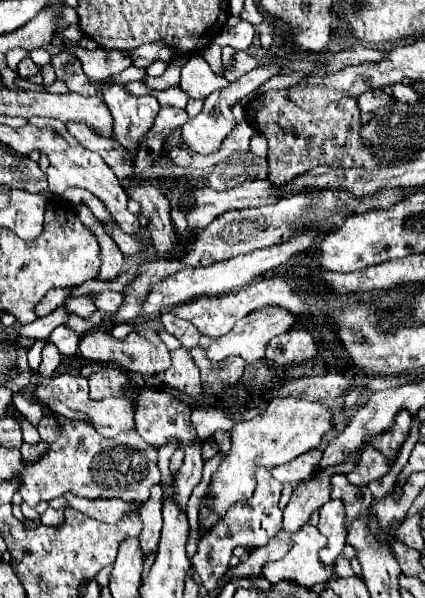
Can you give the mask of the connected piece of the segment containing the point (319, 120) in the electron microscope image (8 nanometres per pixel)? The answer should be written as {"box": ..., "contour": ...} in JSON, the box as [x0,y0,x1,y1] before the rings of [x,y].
{"box":[245,89,377,185],"contour":[[[285,89],[267,91],[249,101],[245,109],[245,119],[255,131],[267,137],[267,145],[269,145],[267,181],[271,185],[289,183],[297,175],[303,175],[305,171],[311,171],[319,165],[337,165],[337,167],[355,165],[355,167],[371,169],[377,163],[359,135],[363,123],[359,121],[359,107],[351,97],[335,101],[323,111],[311,113],[299,109],[297,105],[291,105],[287,101]]]}

